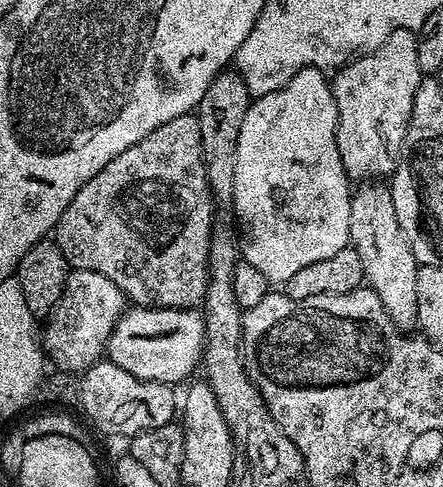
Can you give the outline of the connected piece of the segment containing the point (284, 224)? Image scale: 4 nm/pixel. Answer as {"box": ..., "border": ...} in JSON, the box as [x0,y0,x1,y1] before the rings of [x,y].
{"box":[232,68,352,285],"border":[[[305,68],[300,70],[280,90],[272,90],[268,94],[251,99],[250,109],[244,114],[244,123],[240,126],[240,138],[236,142],[236,186],[234,187],[234,202],[232,216],[240,229],[240,256],[245,263],[256,266],[260,274],[270,281],[271,285],[285,285],[292,274],[304,270],[304,266],[312,266],[312,262],[320,262],[320,258],[332,258],[332,254],[340,254],[350,244],[350,197],[352,184],[348,179],[340,150],[336,142],[338,115],[336,114],[336,98],[327,73],[321,68]]]}

